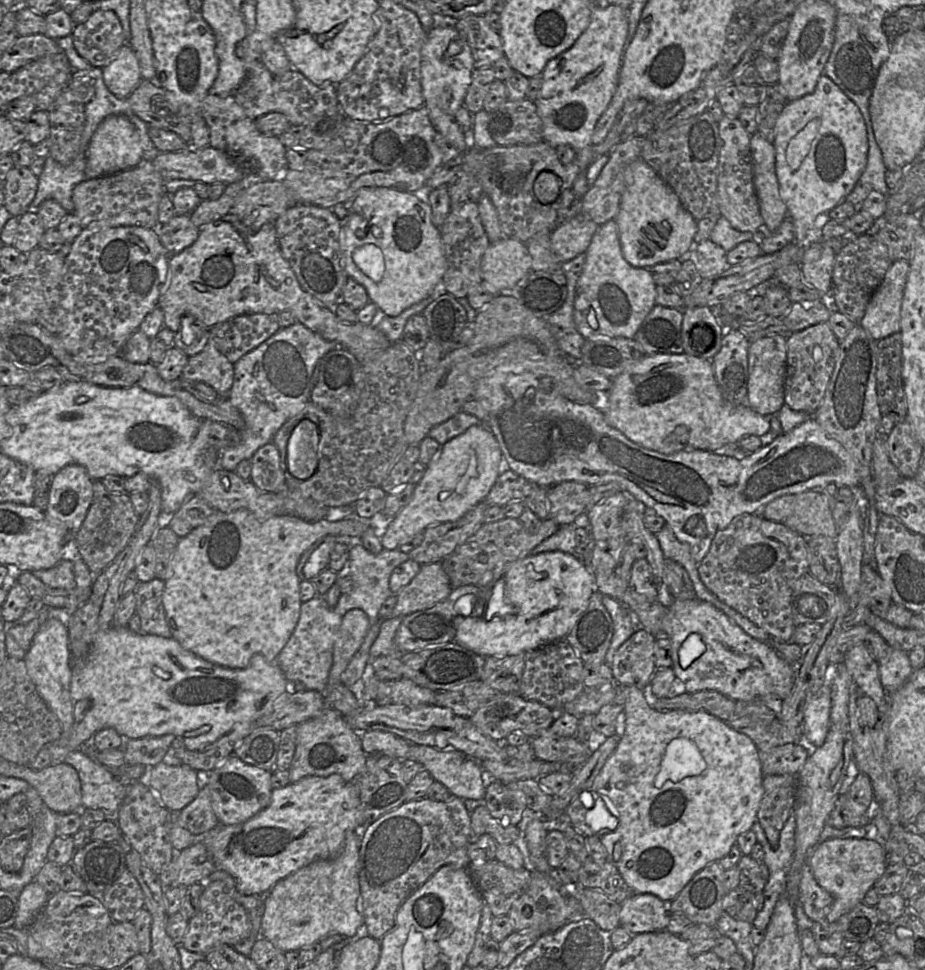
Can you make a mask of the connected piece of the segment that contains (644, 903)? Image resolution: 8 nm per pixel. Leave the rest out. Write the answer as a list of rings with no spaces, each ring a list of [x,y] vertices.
[[[633,894],[620,904],[620,926],[633,935],[666,930],[669,918],[667,904],[652,894]]]

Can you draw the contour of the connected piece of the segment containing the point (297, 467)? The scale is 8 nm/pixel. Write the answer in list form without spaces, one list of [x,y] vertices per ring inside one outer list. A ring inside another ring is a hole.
[[[308,419],[301,420],[287,444],[286,464],[293,477],[306,480],[314,474],[318,464],[318,443],[318,427]]]

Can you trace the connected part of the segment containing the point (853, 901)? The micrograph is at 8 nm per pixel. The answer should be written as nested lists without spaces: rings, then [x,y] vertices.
[[[831,838],[819,843],[808,858],[808,865],[818,884],[833,897],[830,912],[826,916],[828,922],[837,922],[844,914],[851,911],[863,898],[867,891],[883,875],[886,863],[884,844],[866,838]]]

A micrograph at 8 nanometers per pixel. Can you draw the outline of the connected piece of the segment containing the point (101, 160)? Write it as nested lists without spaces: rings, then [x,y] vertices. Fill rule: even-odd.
[[[110,115],[97,127],[86,152],[85,174],[87,179],[114,174],[138,165],[143,156],[140,135],[131,121],[122,115]]]

